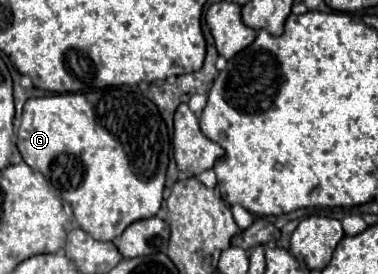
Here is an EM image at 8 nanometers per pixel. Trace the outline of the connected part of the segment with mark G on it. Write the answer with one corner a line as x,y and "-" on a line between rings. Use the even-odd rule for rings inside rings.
128,87
48,95
26,101
17,147
24,162
34,171
40,171
52,185
50,189
70,203
80,229
84,229
90,237
96,237
96,241
114,243
116,237
120,237
120,233
132,225
132,221
154,217
162,205
170,153
166,123
150,99
146,99
142,93
130,91

